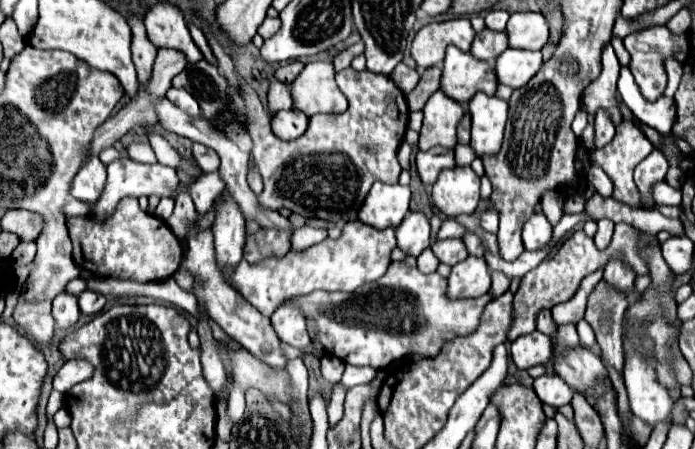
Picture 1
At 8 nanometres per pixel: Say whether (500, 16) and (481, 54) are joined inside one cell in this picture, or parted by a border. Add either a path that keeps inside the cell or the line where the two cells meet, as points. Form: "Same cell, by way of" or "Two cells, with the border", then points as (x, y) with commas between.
Two cells, with the border (485, 27), (488, 27), (490, 30), (496, 32), (505, 31)

